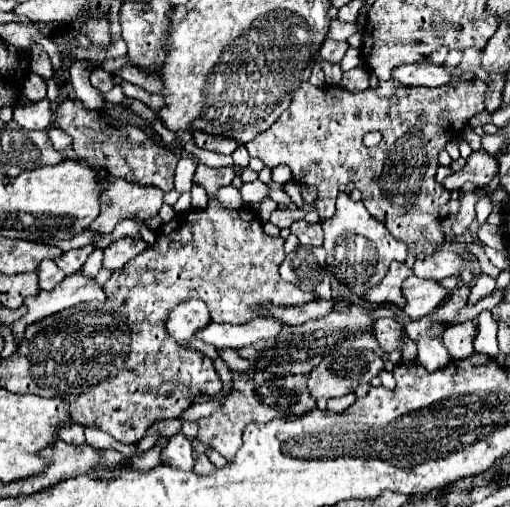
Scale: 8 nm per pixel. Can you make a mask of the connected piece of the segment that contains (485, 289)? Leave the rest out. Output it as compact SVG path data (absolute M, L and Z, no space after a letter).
M479 275L475 285L471 287L471 295L468 298L468 304L475 304L479 301L479 297L485 297L493 293L493 277L489 275Z

